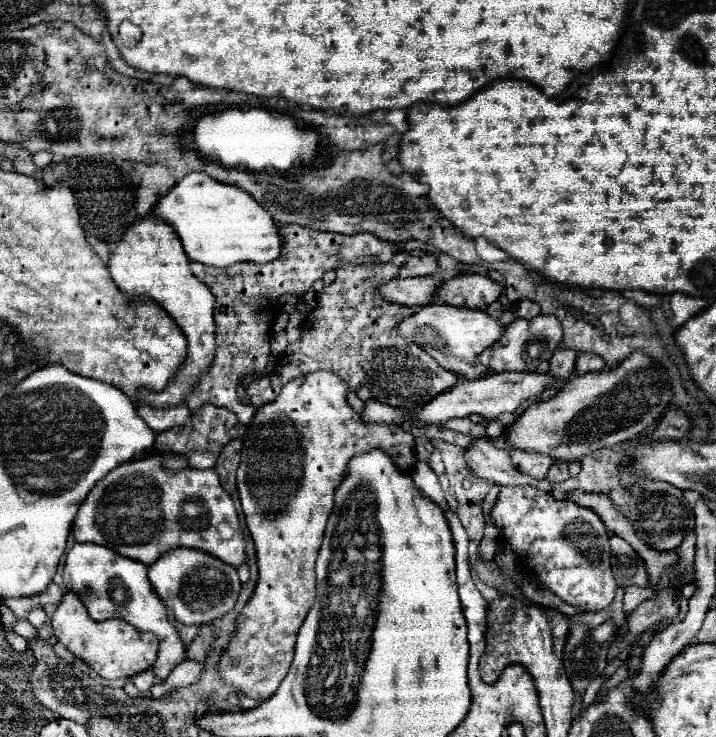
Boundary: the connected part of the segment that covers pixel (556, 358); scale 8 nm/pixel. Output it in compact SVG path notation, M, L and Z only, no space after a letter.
M556 350L550 360L550 376L556 380L568 380L574 372L576 354L572 350Z

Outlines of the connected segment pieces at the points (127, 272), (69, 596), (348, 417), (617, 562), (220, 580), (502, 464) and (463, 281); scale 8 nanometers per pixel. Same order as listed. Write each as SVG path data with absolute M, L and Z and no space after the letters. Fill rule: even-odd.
M146 216L144 220L136 220L136 224L130 226L130 230L124 234L124 238L118 242L114 252L110 254L110 276L116 282L118 290L126 294L128 298L136 296L148 296L154 302L158 302L178 324L178 328L184 332L188 340L188 354L184 364L178 368L174 380L166 386L162 392L138 388L136 398L144 400L146 404L154 408L172 408L184 402L184 396L192 392L192 388L200 382L200 376L210 370L210 364L214 362L216 354L216 322L214 322L214 294L208 290L204 282L200 282L192 270L190 260L182 248L180 238L176 232L152 218ZM186 366L190 366L186 374Z
M70 590L64 592L64 598L52 616L52 628L56 638L102 678L132 678L152 667L156 660L158 639L152 633L138 632L124 620L92 620L86 612L86 604L82 604L82 596L74 596Z
M318 370L306 374L304 384L286 384L274 402L258 408L258 414L242 438L244 448L238 468L238 492L246 526L256 546L258 582L248 604L236 618L236 628L220 652L216 670L224 684L234 686L240 694L252 700L262 702L270 698L292 664L296 634L316 596L314 564L318 548L322 546L328 516L334 506L334 490L338 490L342 478L346 478L350 460L370 450L382 450L406 474L412 472L417 462L414 436L410 432L402 430L402 426L364 424L360 416L348 406L346 394L346 384L332 372Z
M620 536L610 538L612 570L618 586L648 586L648 572L638 552Z
M176 548L174 552L160 556L158 564L148 568L148 578L160 600L182 624L202 626L220 618L234 608L240 592L240 580L234 566L192 548Z
M486 436L474 438L470 442L470 446L464 448L462 454L464 454L464 460L466 460L470 472L476 478L490 480L490 482L500 484L500 486L526 486L526 484L532 484L536 488L552 492L552 484L548 480L532 480L530 476L520 474L514 468L508 452L496 448L492 444L492 440L486 438Z
M464 274L444 280L438 286L436 302L460 306L460 308L484 308L500 298L504 286L478 274Z

